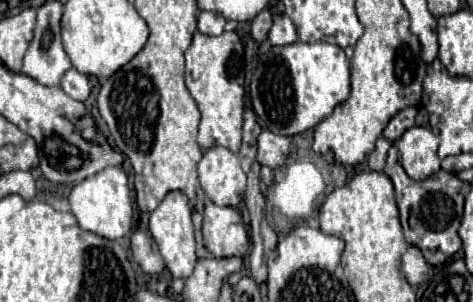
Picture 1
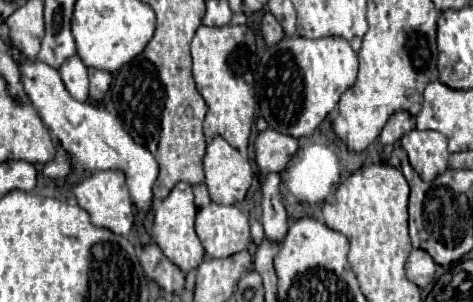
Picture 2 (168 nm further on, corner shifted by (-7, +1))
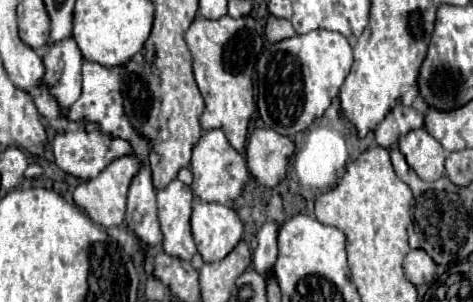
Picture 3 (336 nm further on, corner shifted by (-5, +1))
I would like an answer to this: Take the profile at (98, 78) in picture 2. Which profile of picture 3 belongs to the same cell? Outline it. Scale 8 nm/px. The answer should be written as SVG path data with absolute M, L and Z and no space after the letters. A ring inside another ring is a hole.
M83 62L83 92L79 100L69 108L65 114L67 120L73 122L83 122L83 124L97 124L99 130L111 138L121 138L131 142L133 146L133 136L137 136L137 130L131 126L129 118L123 112L123 94L121 94L121 68L113 66L101 66L97 62Z

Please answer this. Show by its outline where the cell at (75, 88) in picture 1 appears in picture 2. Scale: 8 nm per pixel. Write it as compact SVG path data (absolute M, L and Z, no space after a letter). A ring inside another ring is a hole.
M73 56L71 60L67 60L67 64L63 64L59 74L61 74L65 88L69 90L69 94L75 100L85 102L89 98L89 76L87 76L87 68L79 60L79 56Z

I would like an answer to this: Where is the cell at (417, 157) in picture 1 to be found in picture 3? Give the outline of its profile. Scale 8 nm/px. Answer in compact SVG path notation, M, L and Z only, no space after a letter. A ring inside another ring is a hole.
M425 128L411 130L407 136L403 136L399 140L399 150L421 180L431 182L443 176L445 172L443 164L445 164L447 152Z

